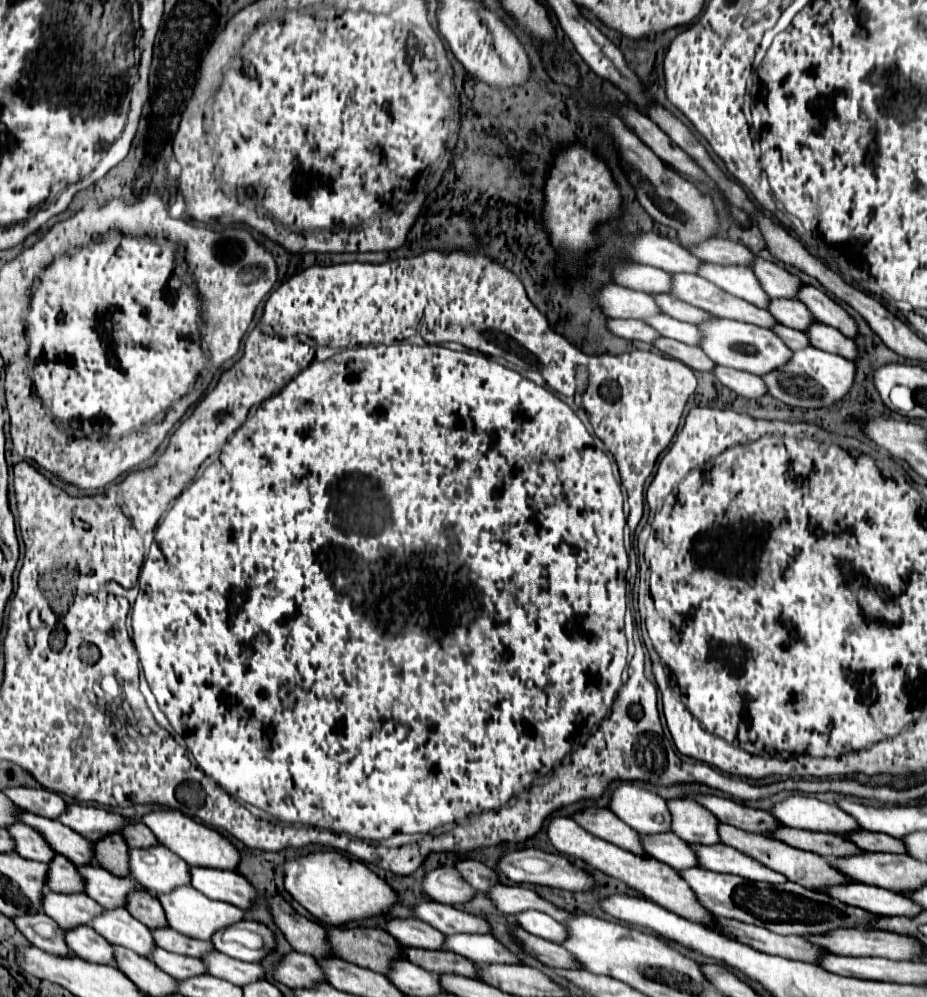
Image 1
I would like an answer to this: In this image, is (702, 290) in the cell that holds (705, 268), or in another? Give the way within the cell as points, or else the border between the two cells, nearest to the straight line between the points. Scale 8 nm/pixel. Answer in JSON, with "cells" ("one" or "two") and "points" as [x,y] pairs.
{"cells":"two","points":[[696,274],[734,297],[749,301],[756,307],[765,308]]}

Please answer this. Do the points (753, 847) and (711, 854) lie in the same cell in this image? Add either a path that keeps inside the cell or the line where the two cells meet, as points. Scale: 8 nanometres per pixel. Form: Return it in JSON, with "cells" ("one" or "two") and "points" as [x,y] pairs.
{"cells":"two","points":[[719,842],[737,849],[745,856],[758,861],[764,867],[781,873],[787,880]]}

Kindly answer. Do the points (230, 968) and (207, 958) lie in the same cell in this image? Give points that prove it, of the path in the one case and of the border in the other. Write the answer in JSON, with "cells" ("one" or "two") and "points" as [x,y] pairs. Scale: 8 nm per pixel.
{"cells":"one","points":[[219,965]]}

